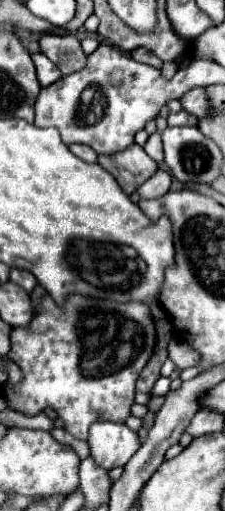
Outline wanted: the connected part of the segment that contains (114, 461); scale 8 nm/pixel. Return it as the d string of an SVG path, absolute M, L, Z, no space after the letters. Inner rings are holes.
M97 421L89 427L91 457L103 469L123 467L139 449L139 437L123 423Z

